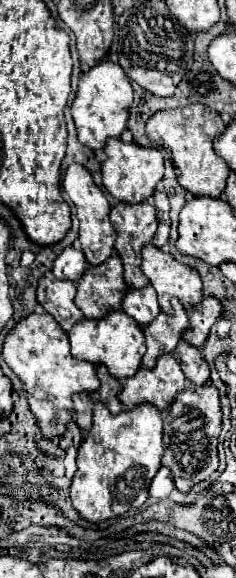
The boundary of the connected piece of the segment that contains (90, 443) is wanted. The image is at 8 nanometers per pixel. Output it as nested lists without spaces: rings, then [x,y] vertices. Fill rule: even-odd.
[[[95,403],[93,427],[77,453],[77,473],[71,483],[71,503],[81,519],[101,523],[141,507],[149,497],[149,485],[161,469],[163,417],[153,405],[111,415],[103,403]]]

